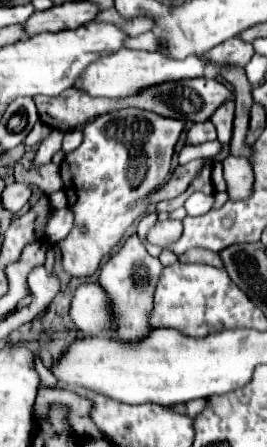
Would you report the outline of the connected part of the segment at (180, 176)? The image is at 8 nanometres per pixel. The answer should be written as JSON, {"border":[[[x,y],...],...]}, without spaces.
{"border":[[[196,159],[196,161],[190,161],[190,163],[186,163],[186,165],[180,165],[180,167],[172,173],[170,181],[156,191],[156,195],[152,197],[152,203],[164,201],[164,199],[174,199],[174,197],[178,197],[180,193],[184,193],[184,191],[188,189],[188,185],[196,179],[198,171],[202,171],[202,167],[204,167],[204,165],[210,165],[212,161],[214,161],[214,159]]]}

